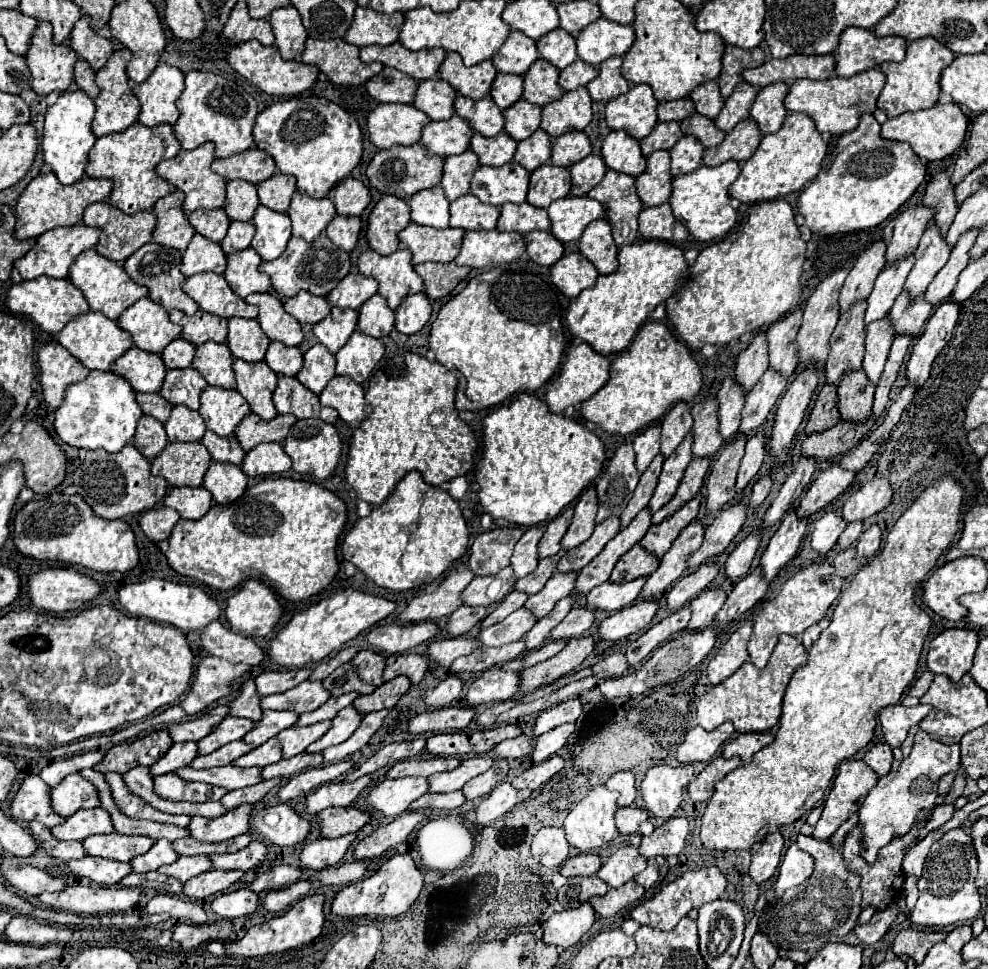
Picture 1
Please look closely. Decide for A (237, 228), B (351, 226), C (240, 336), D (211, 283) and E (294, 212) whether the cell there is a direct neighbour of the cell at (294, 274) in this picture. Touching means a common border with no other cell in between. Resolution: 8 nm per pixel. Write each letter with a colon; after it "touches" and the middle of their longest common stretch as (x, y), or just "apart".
A: apart
B: touches (336, 244)
C: apart
D: apart
E: touches (305, 239)

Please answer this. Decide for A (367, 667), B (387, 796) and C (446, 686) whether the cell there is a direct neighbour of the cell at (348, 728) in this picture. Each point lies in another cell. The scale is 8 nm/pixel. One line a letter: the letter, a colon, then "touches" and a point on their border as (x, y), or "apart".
A: apart
B: apart
C: apart

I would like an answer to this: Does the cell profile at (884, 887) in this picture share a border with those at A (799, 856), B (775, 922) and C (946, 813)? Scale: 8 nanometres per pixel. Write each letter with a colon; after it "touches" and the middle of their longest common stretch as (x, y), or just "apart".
A: apart
B: touches (856, 873)
C: touches (914, 838)

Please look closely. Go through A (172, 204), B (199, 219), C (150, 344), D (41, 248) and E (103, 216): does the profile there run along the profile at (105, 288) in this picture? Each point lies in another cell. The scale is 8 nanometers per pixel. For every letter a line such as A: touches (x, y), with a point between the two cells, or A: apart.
A: apart
B: apart
C: touches (131, 304)
D: touches (75, 259)
E: touches (105, 257)

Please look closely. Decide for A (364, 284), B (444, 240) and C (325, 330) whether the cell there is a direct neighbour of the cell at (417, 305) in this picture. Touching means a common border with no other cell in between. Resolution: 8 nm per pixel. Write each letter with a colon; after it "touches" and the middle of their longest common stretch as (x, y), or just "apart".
A: apart
B: apart
C: apart

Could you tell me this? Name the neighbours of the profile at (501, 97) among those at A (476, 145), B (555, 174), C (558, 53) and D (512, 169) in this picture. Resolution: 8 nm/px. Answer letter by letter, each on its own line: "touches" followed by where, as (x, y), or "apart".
A: apart
B: apart
C: apart
D: apart

